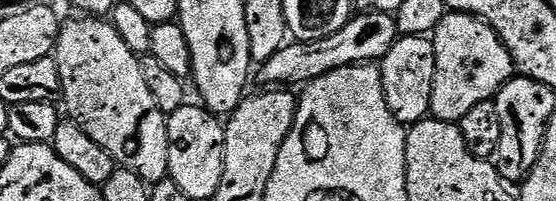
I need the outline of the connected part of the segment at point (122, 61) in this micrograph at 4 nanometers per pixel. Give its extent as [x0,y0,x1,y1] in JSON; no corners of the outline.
[55,16,169,184]

